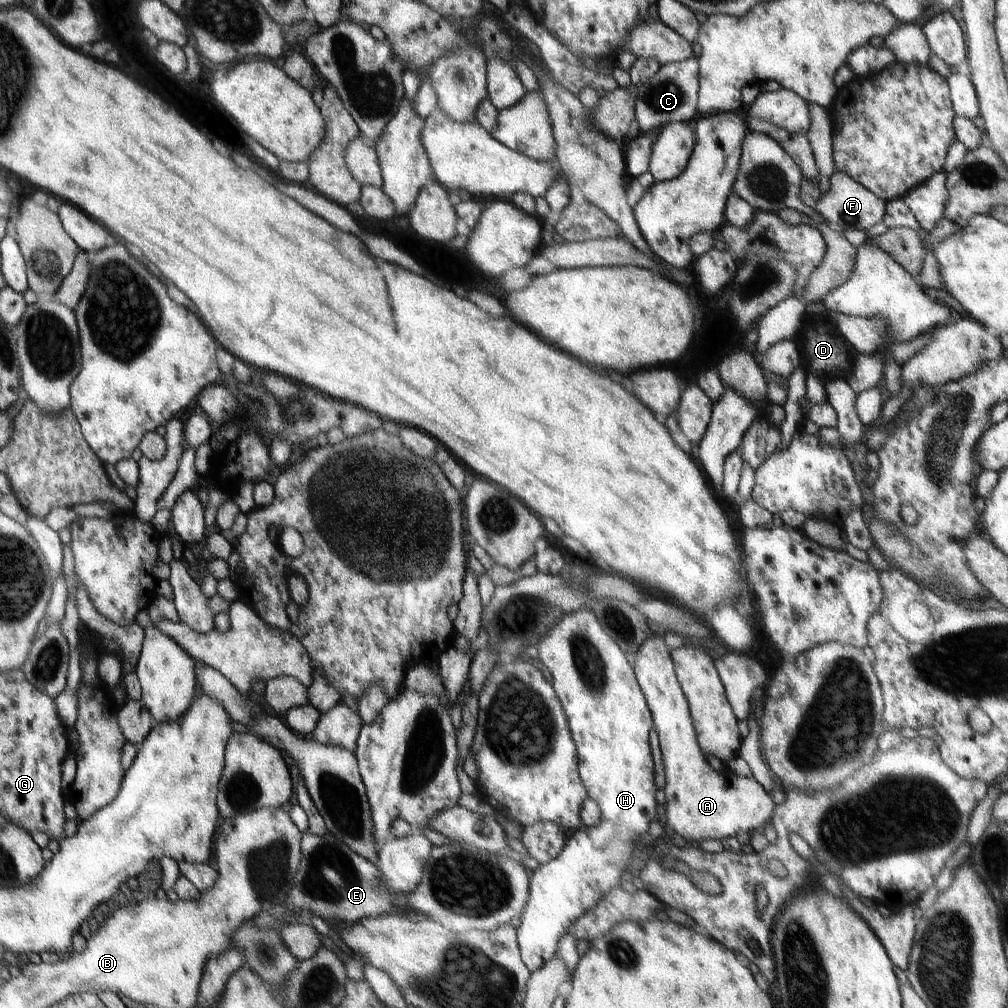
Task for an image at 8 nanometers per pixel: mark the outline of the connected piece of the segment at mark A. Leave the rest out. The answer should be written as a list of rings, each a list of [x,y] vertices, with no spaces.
[[[660,632],[647,638],[642,643],[642,646],[636,652],[633,669],[636,680],[648,703],[653,724],[659,734],[659,743],[664,761],[665,789],[663,791],[666,795],[664,805],[666,806],[668,824],[686,840],[696,840],[698,842],[711,838],[722,841],[723,838],[735,837],[739,832],[755,833],[765,824],[768,824],[776,806],[772,801],[772,797],[770,797],[770,793],[767,793],[756,782],[754,777],[739,776],[731,770],[724,773],[716,772],[710,765],[711,761],[706,760],[700,750],[688,701],[678,682],[668,645],[666,645]]]

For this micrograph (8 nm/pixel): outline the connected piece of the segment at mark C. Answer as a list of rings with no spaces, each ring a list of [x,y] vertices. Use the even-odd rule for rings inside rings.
[[[690,57],[681,63],[663,64],[647,83],[626,87],[635,102],[635,119],[643,134],[653,135],[670,123],[693,124],[698,116],[699,62],[698,57]]]

